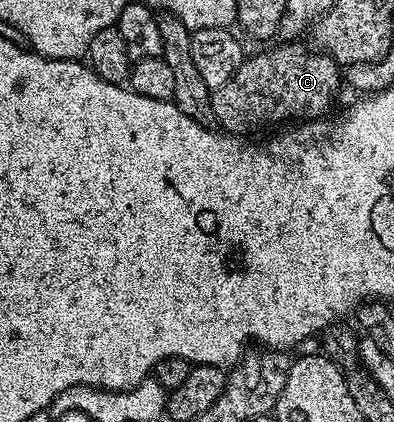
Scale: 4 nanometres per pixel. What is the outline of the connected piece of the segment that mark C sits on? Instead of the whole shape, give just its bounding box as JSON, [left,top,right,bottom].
[211,44,342,136]

